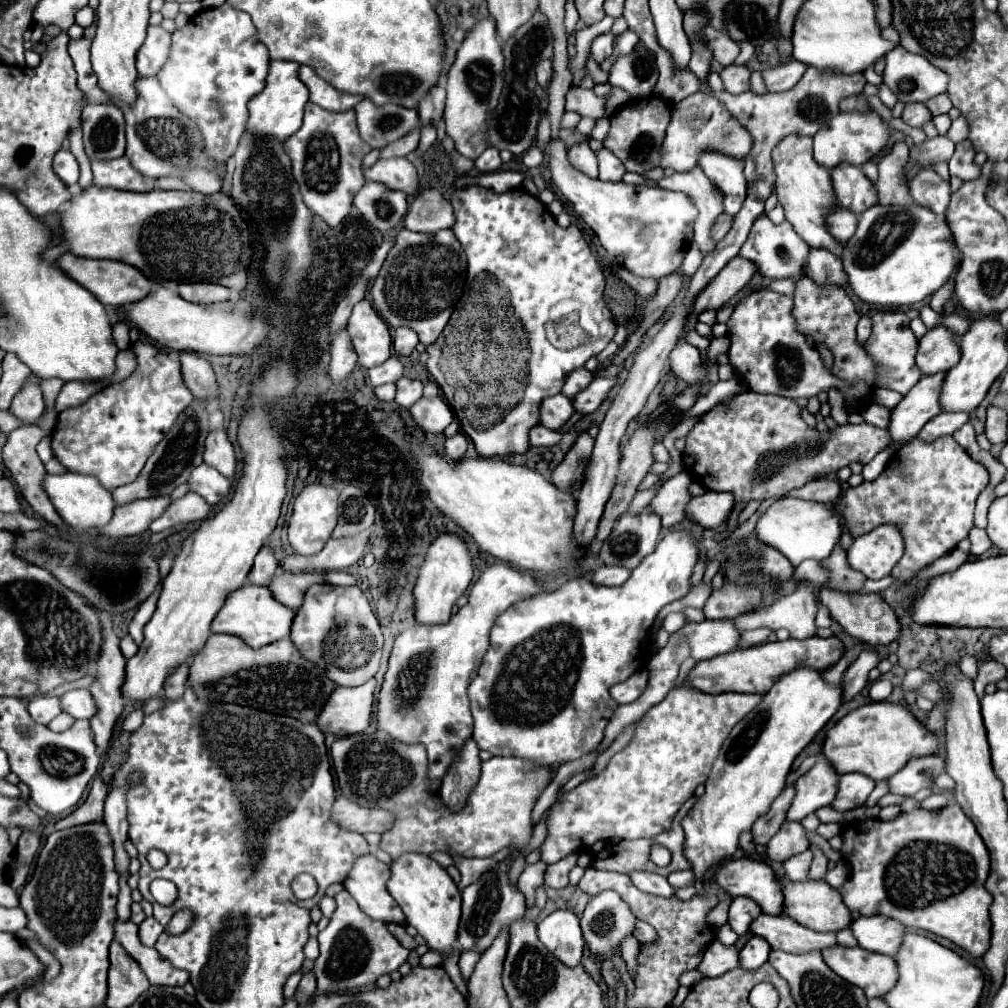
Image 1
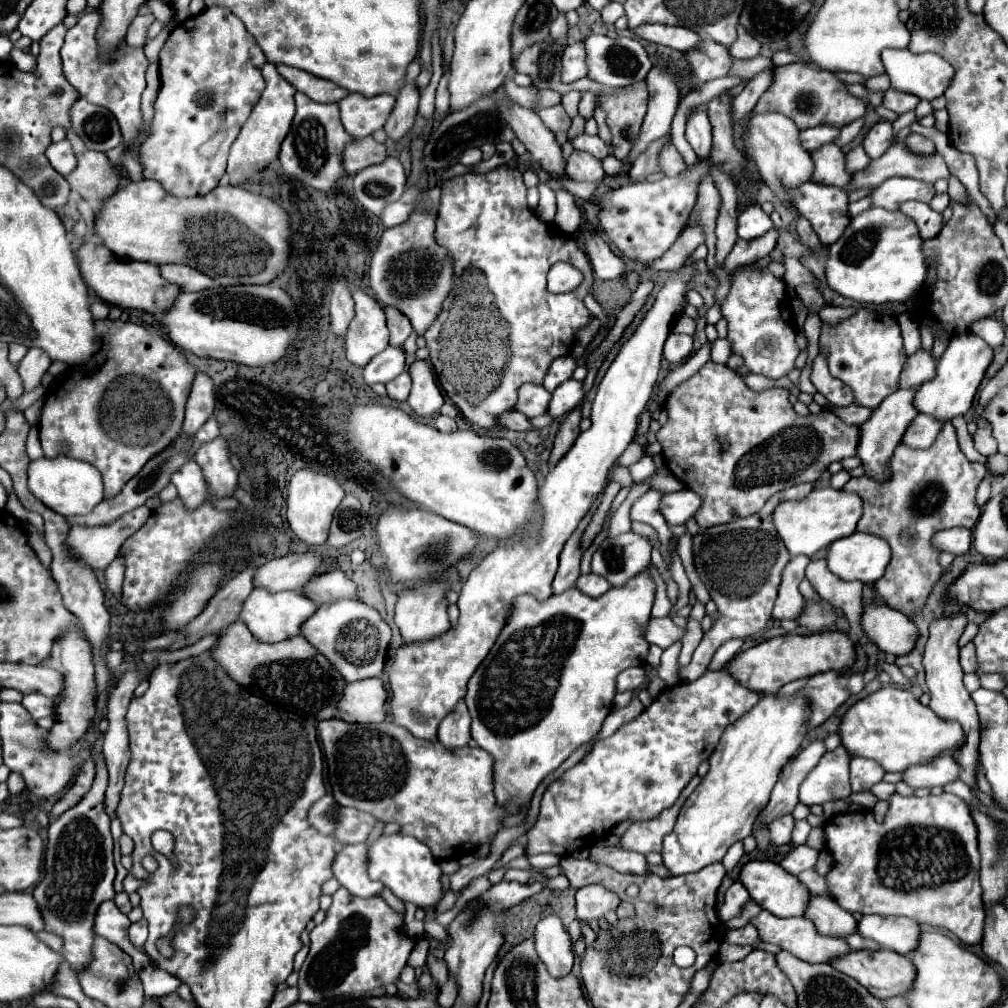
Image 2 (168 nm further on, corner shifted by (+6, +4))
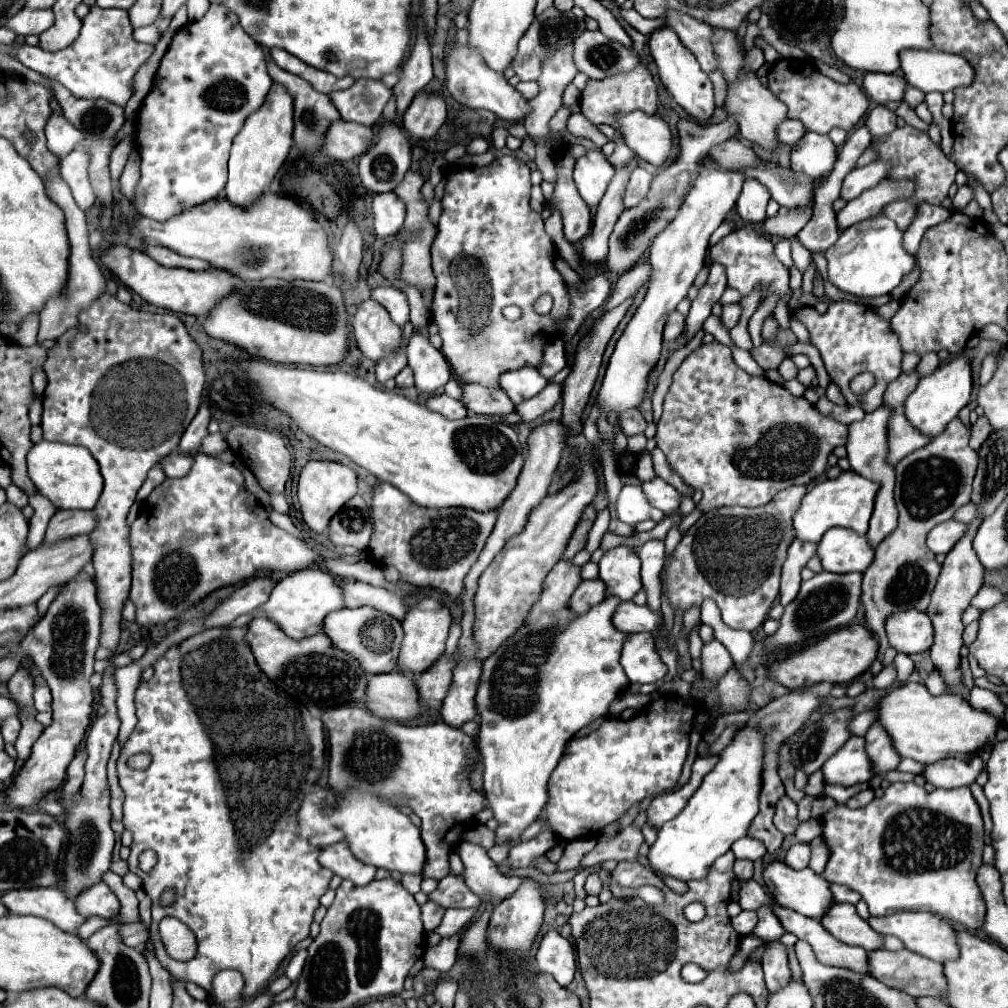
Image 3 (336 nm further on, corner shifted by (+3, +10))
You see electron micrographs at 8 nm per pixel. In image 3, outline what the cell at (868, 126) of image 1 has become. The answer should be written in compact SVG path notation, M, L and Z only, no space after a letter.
M789 119L789 121L783 121L783 125L779 127L779 139L783 145L797 145L797 141L805 135L805 127L801 121L795 121L795 119Z

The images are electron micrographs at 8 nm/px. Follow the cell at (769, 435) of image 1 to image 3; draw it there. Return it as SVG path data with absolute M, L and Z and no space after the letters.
M713 341L713 343L707 343L699 349L695 349L681 365L679 369L673 373L673 383L669 387L669 393L665 395L665 403L663 403L663 415L659 419L659 425L657 425L657 447L665 453L667 461L671 463L671 467L683 477L683 481L691 487L691 489L699 489L703 491L703 497L701 501L697 503L697 509L707 513L711 509L719 509L719 507L735 507L735 505L741 505L741 507L761 507L761 505L767 505L781 489L787 489L791 485L809 485L813 479L817 479L825 469L827 469L827 457L833 453L835 447L839 445L845 445L847 443L847 437L849 437L849 427L835 421L833 417L827 417L823 413L819 413L819 409L815 405L811 405L805 397L793 397L785 387L777 385L777 383L771 383L767 381L765 377L757 377L757 375L749 375L747 371L743 371L741 367L737 367L737 363L733 361L733 355L731 355L731 349Z

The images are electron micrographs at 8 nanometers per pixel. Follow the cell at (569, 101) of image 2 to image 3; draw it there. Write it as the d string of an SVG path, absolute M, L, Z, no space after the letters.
M561 106L549 122L550 129L554 132L564 130L566 128L566 122L570 115L570 110L565 106Z

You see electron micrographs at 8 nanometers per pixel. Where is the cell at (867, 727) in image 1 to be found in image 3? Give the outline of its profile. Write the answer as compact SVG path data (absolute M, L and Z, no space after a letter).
M903 683L891 689L877 701L877 721L885 727L895 745L895 751L905 759L919 761L923 765L935 763L943 757L955 755L971 755L983 749L987 743L993 741L999 721L985 713L973 709L967 701L955 695L939 695L931 697L925 685L919 683Z

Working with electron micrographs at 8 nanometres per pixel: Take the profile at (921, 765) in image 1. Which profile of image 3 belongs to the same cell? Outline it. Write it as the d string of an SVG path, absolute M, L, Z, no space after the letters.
M971 755L971 757L947 757L941 759L937 763L931 763L925 767L923 777L927 783L935 785L935 787L961 787L961 785L971 785L979 771L983 767L983 761L979 755Z

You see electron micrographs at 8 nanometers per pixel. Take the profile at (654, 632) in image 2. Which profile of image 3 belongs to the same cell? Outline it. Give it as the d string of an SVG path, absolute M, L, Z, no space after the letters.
M625 601L615 611L613 623L625 633L653 633L663 623L663 617L659 611L653 611L647 605L635 605L633 601Z

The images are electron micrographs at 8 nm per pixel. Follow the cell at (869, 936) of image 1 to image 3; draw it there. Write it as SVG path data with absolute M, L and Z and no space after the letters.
M901 911L895 915L887 915L887 917L869 917L869 925L881 933L881 935L895 935L899 937L905 947L909 951L915 951L923 957L929 957L933 961L947 961L947 959L955 959L959 953L957 945L955 945L955 931L953 927L939 915L933 913L925 913L925 911Z

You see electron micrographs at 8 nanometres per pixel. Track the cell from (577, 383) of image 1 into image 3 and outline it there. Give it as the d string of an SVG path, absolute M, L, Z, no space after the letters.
M555 339L551 345L547 345L543 353L543 365L539 365L539 373L545 379L555 377L563 367L567 365L567 353L565 353L565 343L561 339Z

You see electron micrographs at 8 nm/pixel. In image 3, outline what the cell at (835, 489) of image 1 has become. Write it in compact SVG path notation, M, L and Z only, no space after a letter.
M795 485L779 491L775 499L763 507L727 507L703 513L669 557L665 583L671 607L699 607L703 599L711 597L721 609L723 623L731 629L755 631L761 627L779 595L781 565L795 539L791 517L805 491L805 485Z

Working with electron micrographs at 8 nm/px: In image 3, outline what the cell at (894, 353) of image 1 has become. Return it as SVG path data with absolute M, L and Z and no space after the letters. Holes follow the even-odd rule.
M833 301L829 303L829 309L825 313L817 313L813 307L803 307L795 313L795 317L809 329L811 343L819 349L831 381L841 387L847 403L849 405L861 403L867 413L883 405L883 393L887 385L901 375L903 359L901 341L899 335L891 329L891 323L879 317L871 307L863 307L851 301ZM861 373L871 373L875 377L875 385L867 393L857 395L851 391L849 383L853 377Z

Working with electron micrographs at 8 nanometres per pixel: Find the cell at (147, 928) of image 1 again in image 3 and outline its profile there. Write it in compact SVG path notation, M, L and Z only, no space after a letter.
M125 923L119 931L121 939L129 947L143 947L149 939L149 927L145 923Z

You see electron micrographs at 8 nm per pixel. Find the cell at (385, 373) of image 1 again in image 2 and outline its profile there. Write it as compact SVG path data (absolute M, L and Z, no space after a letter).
M386 347L364 367L364 381L368 385L388 383L406 369L406 353L400 347Z

